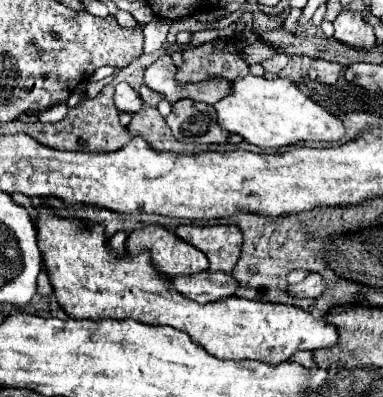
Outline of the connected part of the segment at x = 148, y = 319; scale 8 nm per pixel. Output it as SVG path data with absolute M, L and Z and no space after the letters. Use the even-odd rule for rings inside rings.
M36 208L36 210L38 210L38 246L44 256L46 272L50 276L58 304L72 318L78 318L78 320L134 318L152 326L172 326L176 330L186 332L194 344L202 346L208 354L220 360L250 358L250 360L260 360L268 364L280 364L290 360L298 350L316 350L316 348L328 348L336 344L338 332L336 328L332 328L332 324L326 324L324 318L314 318L310 312L300 310L296 306L256 302L256 300L246 300L238 296L228 296L224 300L208 302L208 304L196 304L194 300L176 296L176 292L168 292L168 280L154 270L148 252L142 252L140 256L134 256L134 258L114 256L110 246L104 244L104 236L100 236L100 228L92 228L92 230L84 228L84 232L80 232L78 220L60 218L50 208Z

